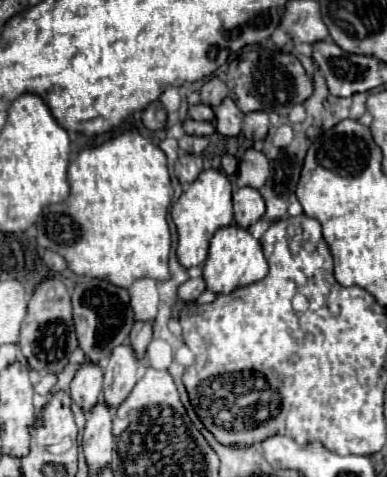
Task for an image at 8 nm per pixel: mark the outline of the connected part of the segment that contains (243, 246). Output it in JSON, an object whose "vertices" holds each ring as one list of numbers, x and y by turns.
{"vertices":[[238,224,224,226,222,230,216,230,212,242,208,260,204,264,204,280,206,286,218,294,228,294,240,286,248,286,252,282,262,280,268,274,268,262,264,258,260,242,250,234,248,228,242,228]]}

